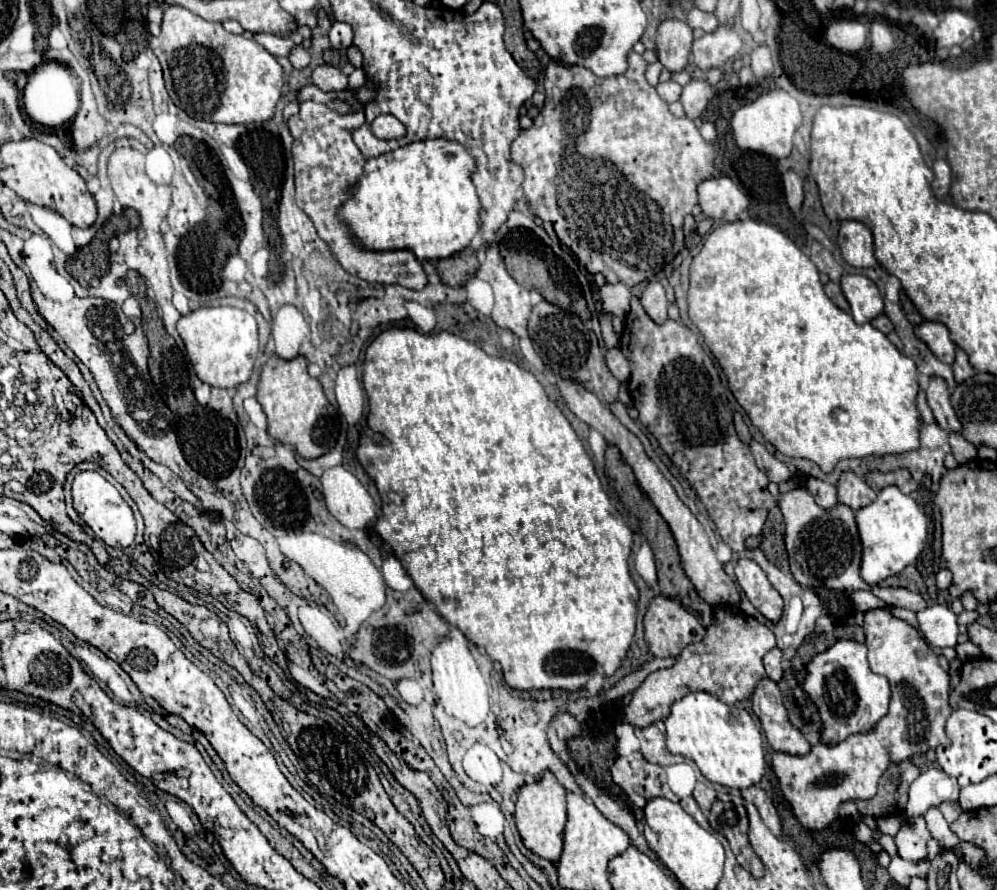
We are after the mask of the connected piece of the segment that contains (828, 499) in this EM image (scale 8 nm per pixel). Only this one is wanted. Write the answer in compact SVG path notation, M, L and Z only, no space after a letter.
M810 477L810 479L806 481L806 487L808 487L808 491L812 493L812 497L816 499L816 503L818 503L820 507L830 509L830 507L834 507L834 505L838 503L838 499L836 499L836 487L834 487L834 485Z

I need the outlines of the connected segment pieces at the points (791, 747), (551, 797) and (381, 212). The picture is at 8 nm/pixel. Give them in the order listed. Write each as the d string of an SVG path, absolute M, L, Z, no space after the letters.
M762 679L754 691L752 703L772 749L790 755L806 755L810 751L812 745L804 737L804 733L788 719L778 683L774 683L772 679Z
M544 771L542 777L532 785L518 789L518 801L514 809L514 821L524 845L536 855L556 863L562 853L562 831L566 825L566 789L558 783L554 773Z
M444 137L416 141L396 151L372 157L366 161L364 175L352 189L352 197L338 211L340 219L352 227L352 235L366 249L412 249L420 261L444 259L470 245L472 237L480 229L480 201L472 175L476 161L458 145L458 141L446 141Z

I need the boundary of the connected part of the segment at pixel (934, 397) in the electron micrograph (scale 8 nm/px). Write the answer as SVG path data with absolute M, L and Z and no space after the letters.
M930 377L930 385L926 389L926 399L930 409L934 411L934 417L938 421L938 425L950 433L950 431L960 431L960 421L956 419L956 413L950 405L950 393L948 393L948 385L942 377Z

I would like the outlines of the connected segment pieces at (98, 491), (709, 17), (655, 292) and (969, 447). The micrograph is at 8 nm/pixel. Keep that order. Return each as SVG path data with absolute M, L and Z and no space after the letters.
M82 471L76 475L72 485L72 497L74 497L74 509L82 517L82 521L110 547L128 547L134 541L136 535L136 521L132 515L132 509L122 499L118 489L108 483L100 473L96 471Z
M698 8L690 10L687 23L693 29L704 29L706 33L714 33L718 29L718 19L714 13L705 13Z
M656 279L650 281L648 287L644 289L644 293L640 295L640 301L652 321L664 323L668 319L668 301L666 301L666 293L664 293L664 287L660 281L656 281Z
M950 433L948 441L950 441L950 447L952 447L952 455L956 457L958 463L966 463L966 461L970 461L978 455L976 447L970 441L966 441L960 433Z

